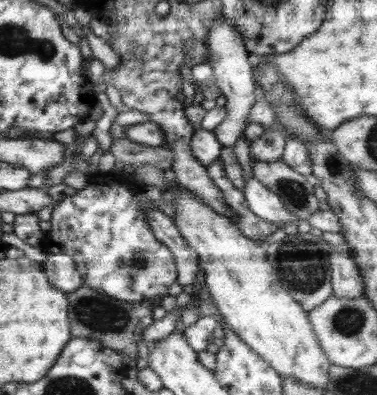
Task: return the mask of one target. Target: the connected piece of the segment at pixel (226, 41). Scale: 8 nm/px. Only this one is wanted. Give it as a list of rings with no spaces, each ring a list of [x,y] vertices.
[[[225,17],[211,22],[211,30],[207,34],[207,41],[209,41],[208,63],[212,67],[211,79],[221,89],[221,93],[227,101],[225,103],[227,115],[212,132],[221,143],[222,149],[226,147],[233,149],[237,140],[244,135],[249,110],[251,110],[251,106],[255,102],[255,94],[253,93],[256,85],[253,77],[254,56],[249,54],[244,39]]]

